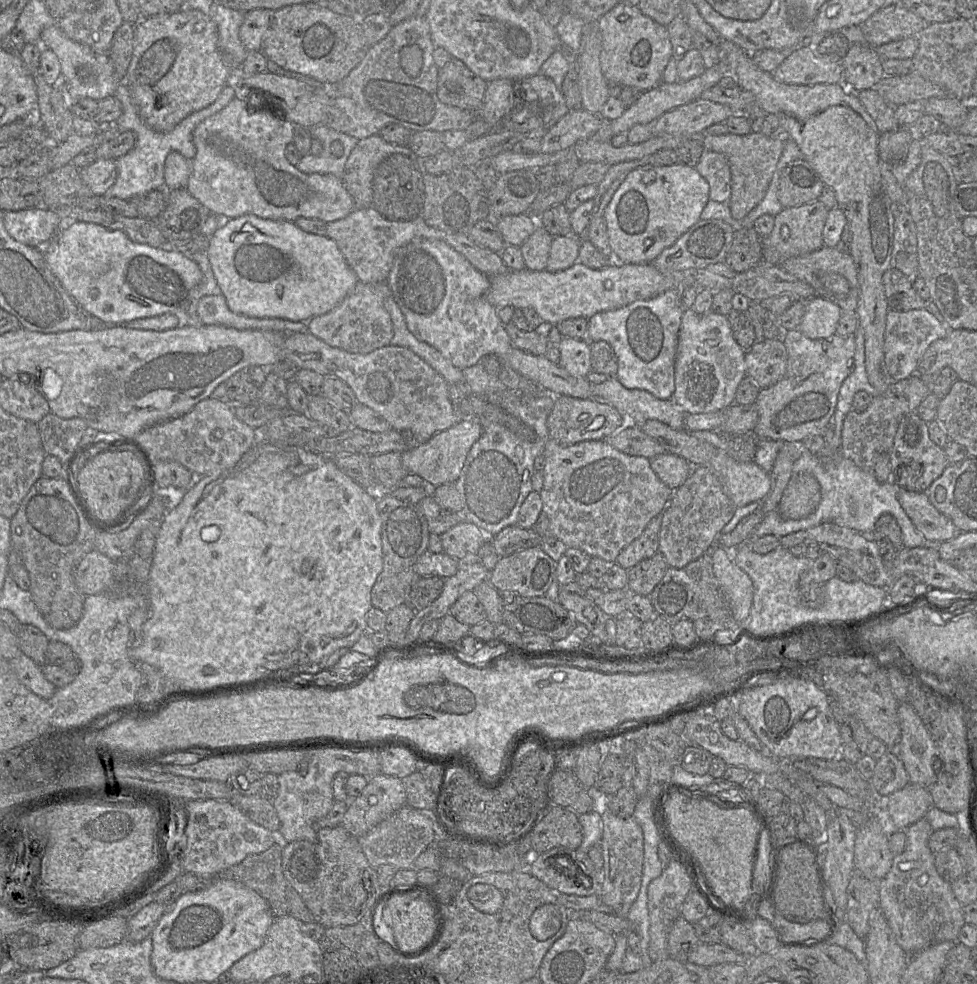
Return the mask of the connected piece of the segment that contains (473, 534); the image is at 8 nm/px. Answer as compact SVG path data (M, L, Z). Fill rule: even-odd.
M464 521L439 536L444 553L458 561L467 555L477 554L487 538L476 525Z

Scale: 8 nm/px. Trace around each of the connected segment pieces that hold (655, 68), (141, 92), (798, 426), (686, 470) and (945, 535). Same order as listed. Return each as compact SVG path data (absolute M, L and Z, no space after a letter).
M619 2L597 20L601 34L600 64L607 82L619 83L645 92L662 82L664 69L672 58L668 30L645 16L637 6Z
M198 9L142 17L135 25L133 53L122 84L126 84L138 113L147 127L166 133L194 112L212 104L222 89L231 82L231 69L218 46L216 23Z
M796 328L784 331L782 339L788 354L786 373L776 384L760 389L754 403L758 411L758 422L753 434L757 439L802 442L810 435L822 434L833 416L840 386L853 370L855 337L853 334L839 336L835 333L827 338L810 339Z
M671 453L654 456L650 459L650 465L659 479L672 490L681 486L693 469L687 460Z
M899 488L897 498L916 529L931 542L951 540L958 533L954 523L940 513L924 492Z

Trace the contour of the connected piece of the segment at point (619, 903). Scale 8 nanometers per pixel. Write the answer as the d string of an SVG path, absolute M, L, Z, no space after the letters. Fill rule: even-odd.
M608 809L602 814L602 821L603 833L600 844L604 866L603 884L599 896L602 903L610 906L621 917L627 918L642 883L644 862L643 831L632 816L628 818L619 817L612 814Z

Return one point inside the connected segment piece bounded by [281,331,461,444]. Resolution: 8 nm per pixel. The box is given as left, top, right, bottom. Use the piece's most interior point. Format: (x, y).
(408, 393)

